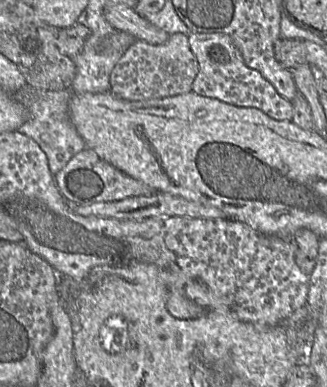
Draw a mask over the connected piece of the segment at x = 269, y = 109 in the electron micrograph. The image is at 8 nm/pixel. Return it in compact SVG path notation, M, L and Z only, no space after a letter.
M222 32L188 34L191 51L195 55L199 71L192 84L192 91L198 95L216 98L237 107L257 108L269 117L279 121L292 121L292 103L278 94L274 86L258 70L249 68L235 46L232 38Z

